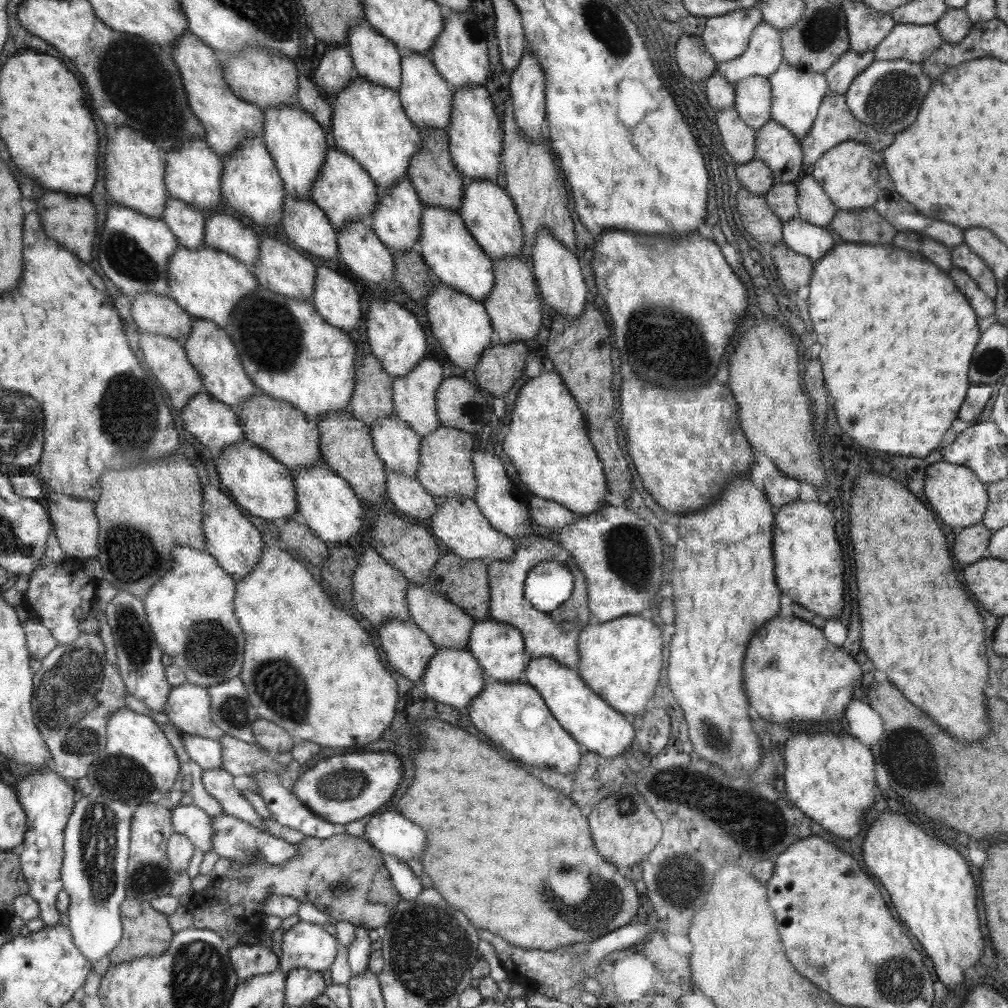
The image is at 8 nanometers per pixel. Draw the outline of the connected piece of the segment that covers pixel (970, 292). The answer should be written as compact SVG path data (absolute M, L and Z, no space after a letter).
M952 267L949 276L951 280L955 280L955 284L959 284L959 290L967 296L967 300L971 300L975 316L979 316L979 332L985 331L995 323L997 316L995 316L994 301L979 289L977 283L956 267Z

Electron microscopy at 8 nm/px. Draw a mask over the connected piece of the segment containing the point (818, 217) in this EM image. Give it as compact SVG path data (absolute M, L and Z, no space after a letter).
M805 175L796 185L797 216L820 227L828 226L838 208L829 200L811 175Z

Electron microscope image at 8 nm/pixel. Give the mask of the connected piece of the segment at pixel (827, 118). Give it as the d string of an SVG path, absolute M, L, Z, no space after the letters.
M831 90L826 92L825 98L822 99L822 104L818 108L818 116L814 120L809 134L806 138L801 139L798 143L802 147L803 164L809 166L818 162L823 154L831 150L835 145L843 141L855 141L863 144L874 144L869 127L859 121L851 112L846 104L846 97L837 94Z

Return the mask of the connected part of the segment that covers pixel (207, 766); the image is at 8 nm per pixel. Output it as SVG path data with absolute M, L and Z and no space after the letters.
M181 734L181 742L190 760L199 765L202 770L215 770L221 767L219 743L216 740Z

